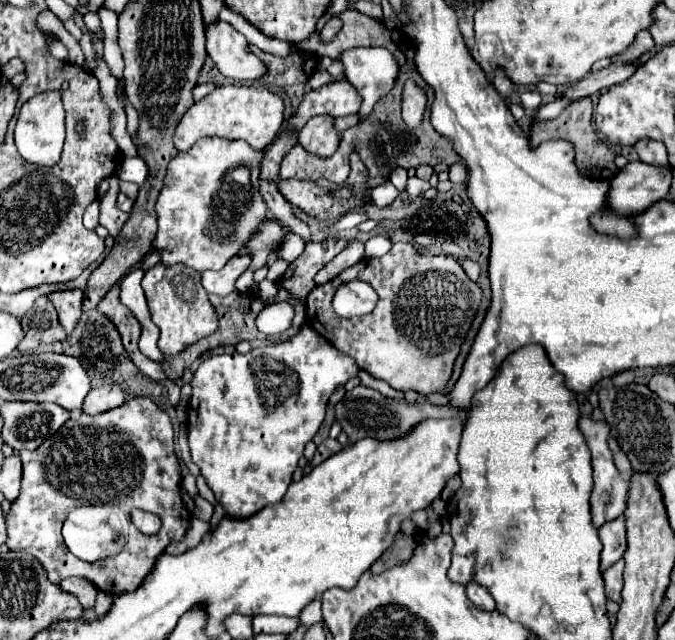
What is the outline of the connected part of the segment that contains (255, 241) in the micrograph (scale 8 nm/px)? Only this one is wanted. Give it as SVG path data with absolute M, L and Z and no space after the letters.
M265 219L257 233L253 233L253 237L245 243L245 249L249 251L251 257L251 271L257 271L261 267L267 267L271 259L277 259L279 255L279 247L281 241L289 235L289 229L277 221L277 219Z

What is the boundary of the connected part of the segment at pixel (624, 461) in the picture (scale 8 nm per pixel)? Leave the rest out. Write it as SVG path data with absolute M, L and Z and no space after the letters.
M615 437L609 439L609 449L613 451L613 461L615 461L617 469L619 469L623 475L629 475L629 473L631 473L631 463L629 463L627 455L621 451L621 447L619 447L619 443L617 443Z

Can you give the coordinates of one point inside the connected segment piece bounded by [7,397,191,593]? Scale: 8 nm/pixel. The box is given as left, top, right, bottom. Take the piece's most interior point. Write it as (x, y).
(124, 457)

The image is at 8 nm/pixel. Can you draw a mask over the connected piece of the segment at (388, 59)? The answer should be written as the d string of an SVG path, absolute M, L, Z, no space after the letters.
M359 47L343 53L341 63L345 67L347 81L363 97L361 119L371 113L373 105L387 95L399 77L399 65L393 53L385 47Z

